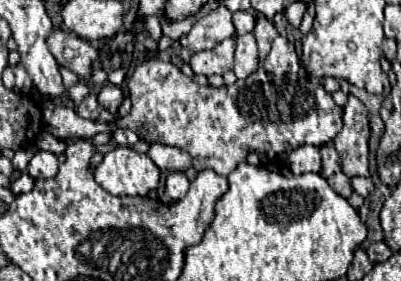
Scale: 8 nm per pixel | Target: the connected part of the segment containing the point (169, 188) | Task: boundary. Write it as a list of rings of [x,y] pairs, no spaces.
[[[170,173],[166,177],[166,191],[164,191],[162,201],[164,203],[180,201],[188,193],[188,187],[190,187],[190,181],[188,181],[188,177],[184,173]]]

